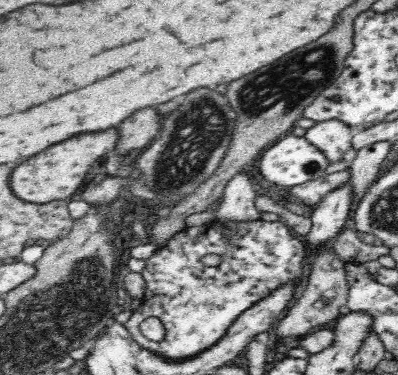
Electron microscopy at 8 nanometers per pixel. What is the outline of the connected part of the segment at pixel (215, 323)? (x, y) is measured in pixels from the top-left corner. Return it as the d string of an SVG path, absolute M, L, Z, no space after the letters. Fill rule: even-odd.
M262 219L249 221L212 221L202 226L189 226L174 234L157 251L144 260L146 266L139 273L146 283L146 290L139 299L140 306L132 310L125 327L131 337L144 350L150 350L166 357L166 359L185 359L197 355L217 342L220 337L234 324L234 321L248 308L256 306L264 300L288 286L296 284L294 294L299 295L307 275L308 250L304 238L292 232L284 220L268 222ZM206 253L218 254L223 262L216 268L205 268L199 259ZM146 318L158 318L166 329L165 339L154 342L140 333L141 322Z

